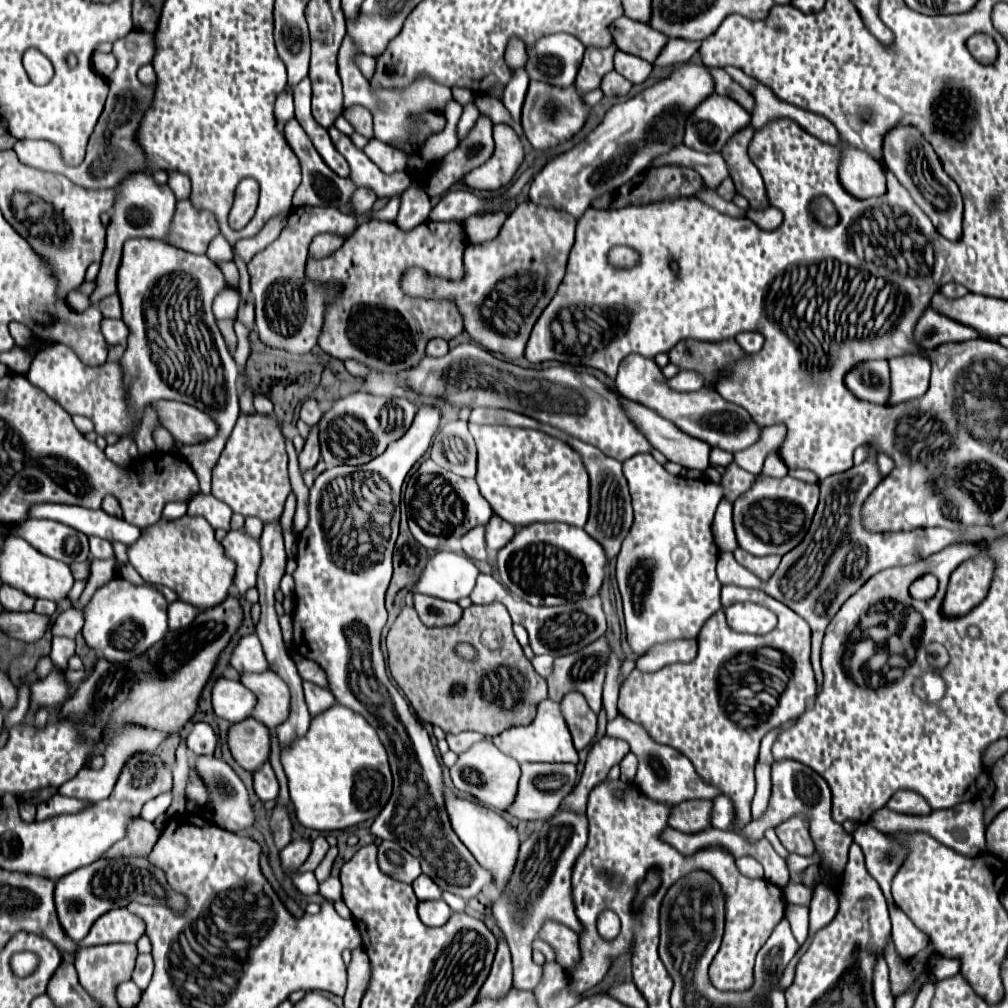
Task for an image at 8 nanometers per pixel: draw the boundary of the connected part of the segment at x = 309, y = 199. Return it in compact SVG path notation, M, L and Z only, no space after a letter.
M290 119L284 127L284 137L286 137L286 143L292 145L292 151L294 155L298 157L300 161L300 169L302 169L302 183L300 187L296 189L294 193L294 207L302 207L302 205L332 205L332 207L344 207L348 205L352 193L356 191L356 185L350 181L350 179L344 179L344 177L338 177L318 155L318 151L314 149L312 141L308 139L306 131L300 127L300 123L296 119Z

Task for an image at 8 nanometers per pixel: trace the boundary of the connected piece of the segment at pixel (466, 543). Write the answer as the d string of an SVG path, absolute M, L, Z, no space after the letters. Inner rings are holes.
M474 527L466 535L460 537L462 551L470 559L486 559L486 543L484 543L484 527Z

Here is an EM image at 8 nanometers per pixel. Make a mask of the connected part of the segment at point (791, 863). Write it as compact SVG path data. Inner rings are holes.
M815 852L810 857L800 857L800 855L790 855L788 857L788 869L790 871L804 871L808 866L820 863L820 855Z

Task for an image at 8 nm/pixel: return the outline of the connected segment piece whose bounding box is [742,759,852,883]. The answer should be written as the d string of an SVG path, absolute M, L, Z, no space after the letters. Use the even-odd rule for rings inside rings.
M786 759L786 761L774 761L772 763L772 799L768 801L768 811L764 811L764 815L756 821L750 821L744 829L742 835L750 841L758 841L764 837L764 831L768 827L776 827L782 821L786 821L788 817L796 815L796 813L804 813L810 819L810 835L812 841L816 845L816 851L822 855L822 863L826 863L834 875L836 875L836 883L842 877L842 871L846 867L848 861L848 849L852 845L852 835L848 835L842 825L838 825L832 815L830 815L830 787L828 783L810 767Z

